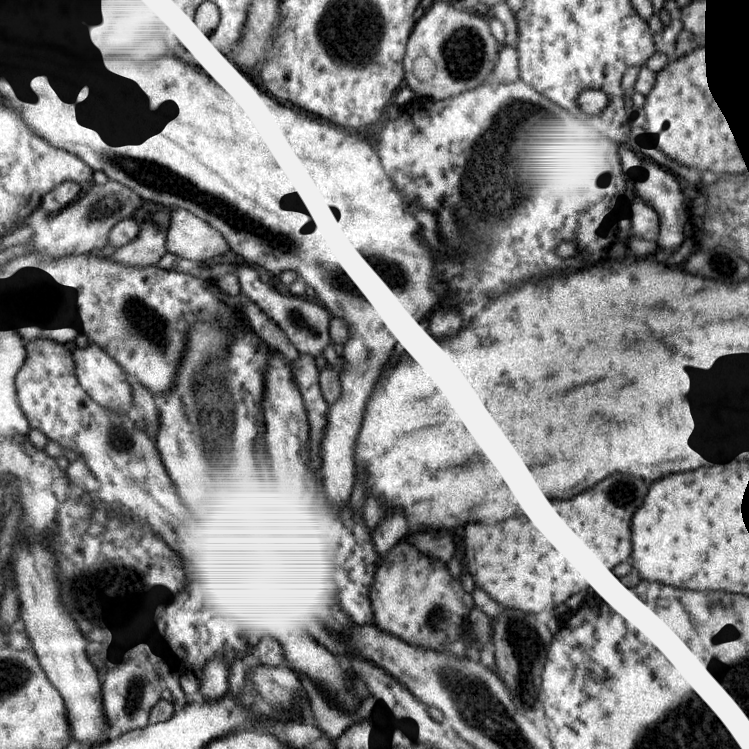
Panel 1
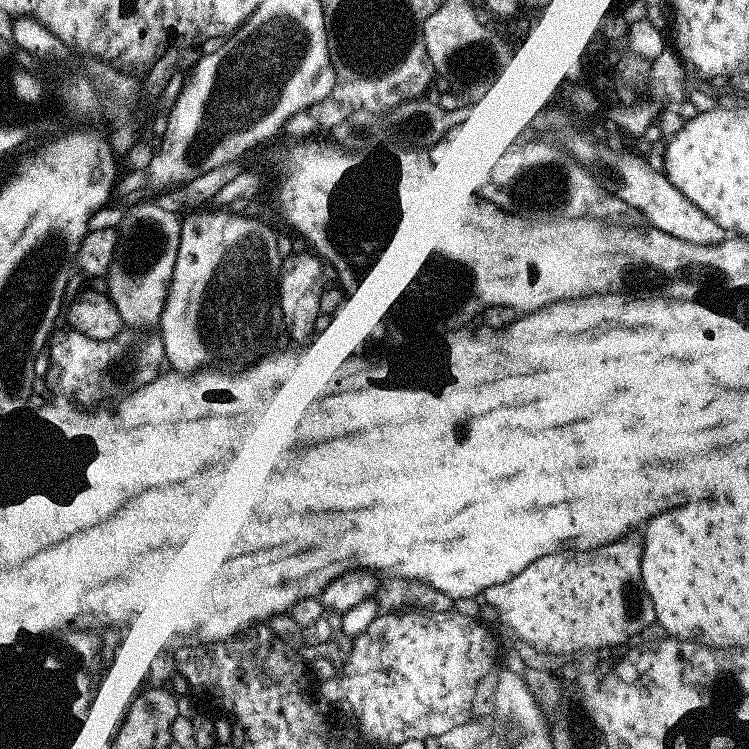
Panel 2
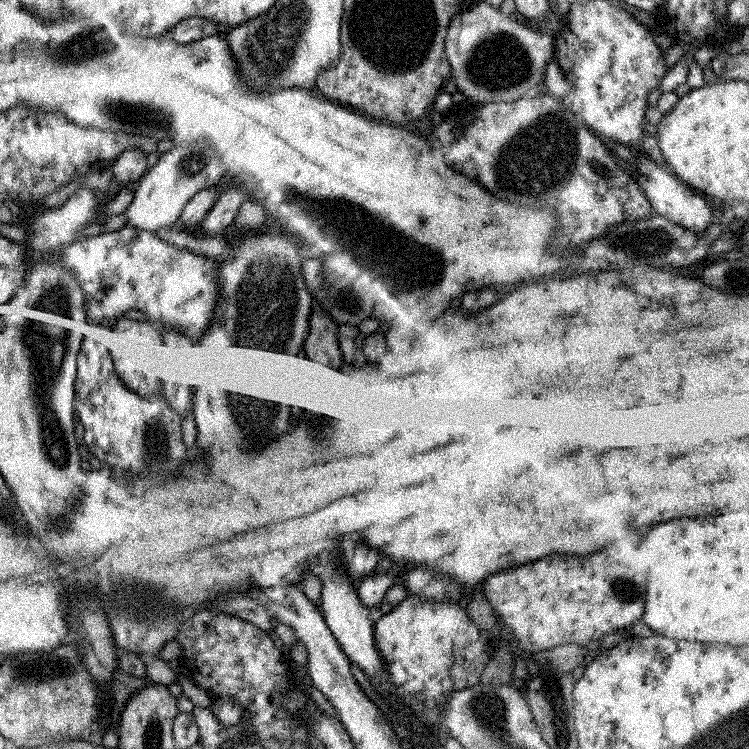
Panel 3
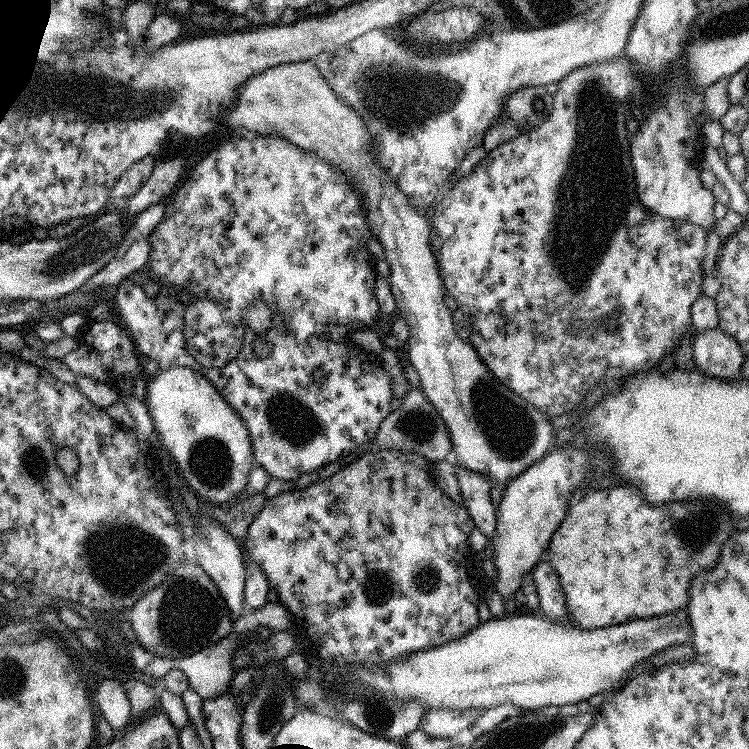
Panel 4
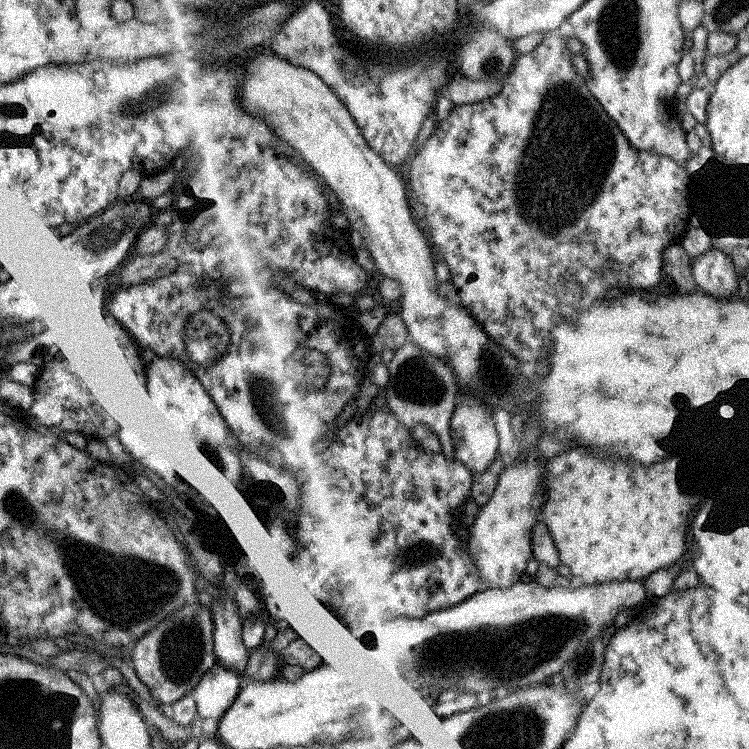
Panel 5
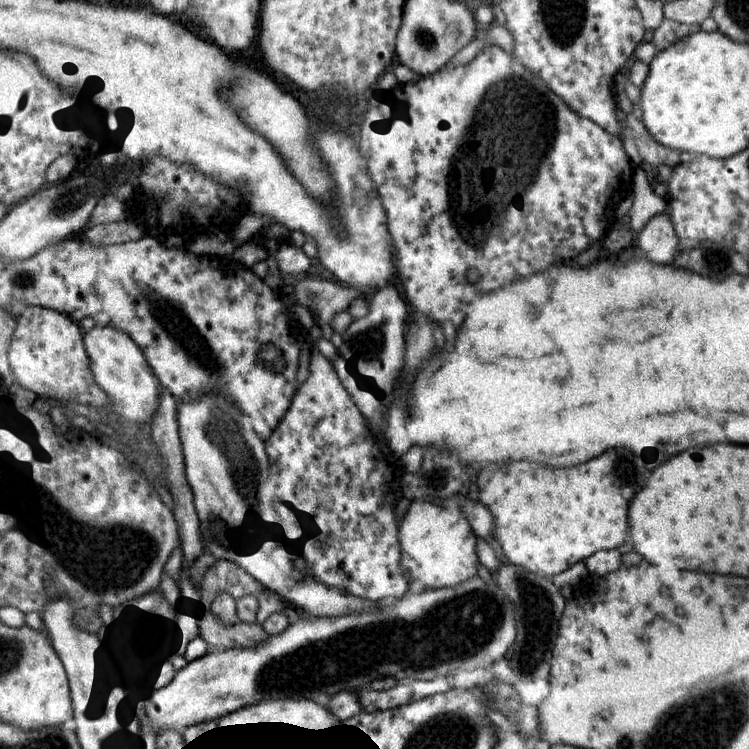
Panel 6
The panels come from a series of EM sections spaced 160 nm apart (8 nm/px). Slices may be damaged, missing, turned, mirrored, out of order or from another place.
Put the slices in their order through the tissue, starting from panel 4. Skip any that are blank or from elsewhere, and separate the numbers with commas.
4, 5, 6, 1, 3, 2

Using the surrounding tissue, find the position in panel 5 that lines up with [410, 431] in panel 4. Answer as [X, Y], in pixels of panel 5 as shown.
[404, 402]

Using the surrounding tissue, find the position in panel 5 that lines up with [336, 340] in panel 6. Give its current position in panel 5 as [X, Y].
[387, 352]

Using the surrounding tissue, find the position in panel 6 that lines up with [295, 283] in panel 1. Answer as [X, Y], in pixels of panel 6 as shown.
[300, 250]

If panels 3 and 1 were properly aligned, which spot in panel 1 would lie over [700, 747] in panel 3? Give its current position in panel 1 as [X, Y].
[672, 712]

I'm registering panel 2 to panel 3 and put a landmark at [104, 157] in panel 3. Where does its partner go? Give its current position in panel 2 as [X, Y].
[92, 162]

